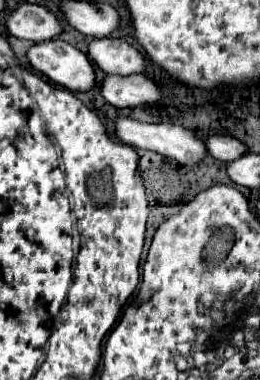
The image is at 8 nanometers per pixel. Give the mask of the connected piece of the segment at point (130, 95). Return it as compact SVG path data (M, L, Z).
M144 74L134 76L106 76L100 88L106 102L116 108L134 108L142 104L156 104L162 98L162 88Z

